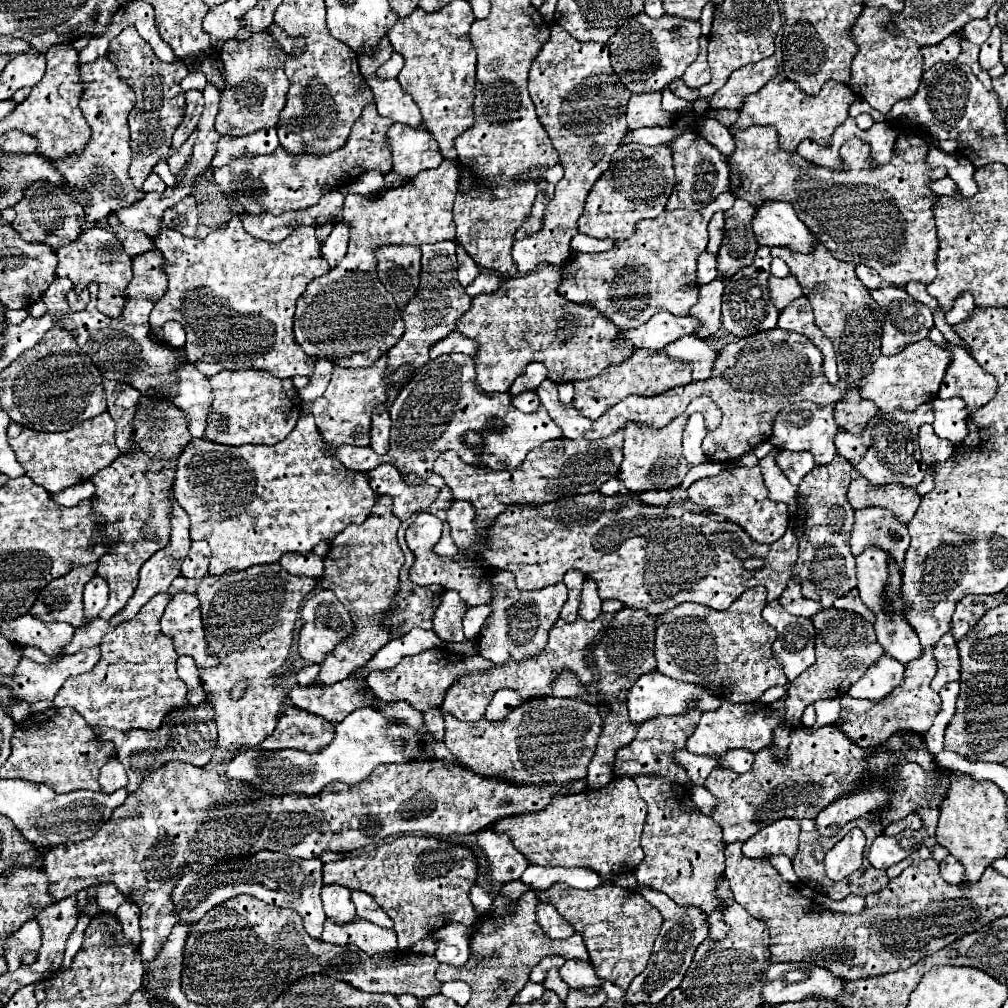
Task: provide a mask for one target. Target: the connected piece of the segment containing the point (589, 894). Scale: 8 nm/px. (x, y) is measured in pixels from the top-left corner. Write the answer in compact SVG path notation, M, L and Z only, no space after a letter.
M603 882L595 890L577 890L557 884L547 892L541 892L539 900L551 902L557 912L573 926L573 930L583 934L591 964L601 980L609 980L615 986L627 990L631 980L645 970L663 918L657 908L641 898L639 892L619 888L615 884L611 886L611 882Z

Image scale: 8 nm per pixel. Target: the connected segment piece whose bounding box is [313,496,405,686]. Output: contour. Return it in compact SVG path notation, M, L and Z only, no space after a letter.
M381 496L379 502L373 506L371 516L363 524L351 524L335 536L329 554L325 556L325 574L319 580L319 586L333 590L339 602L347 606L355 622L355 632L345 638L345 642L337 646L333 654L325 658L325 662L321 664L321 672L313 684L333 686L345 680L349 674L353 674L353 670L365 666L365 662L369 662L369 658L373 658L373 654L381 646L397 638L397 634L385 630L381 622L389 614L389 606L399 584L399 570L405 562L403 550L399 548L395 538L399 526L401 520L391 512L389 498Z

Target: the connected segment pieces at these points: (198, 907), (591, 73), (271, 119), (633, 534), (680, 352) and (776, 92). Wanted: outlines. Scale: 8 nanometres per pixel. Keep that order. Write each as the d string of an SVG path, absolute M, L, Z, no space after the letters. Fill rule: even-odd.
M261 850L251 858L223 862L211 868L203 868L201 864L187 866L185 874L179 878L171 894L171 900L177 906L179 920L193 922L203 918L211 908L219 906L225 900L239 894L249 894L249 896L261 898L267 904L295 910L303 918L305 932L311 938L321 940L323 924L327 920L323 912L323 902L321 902L321 888L323 888L323 862L319 858L303 860L303 858L289 858L279 852Z
M557 24L551 26L549 40L543 44L541 52L537 54L537 58L531 64L529 94L537 108L539 122L547 130L547 134L553 142L553 148L559 152L559 164L563 166L565 176L557 182L555 196L551 198L551 202L545 208L541 230L535 232L533 236L517 240L513 246L513 260L521 274L533 272L533 268L541 262L561 266L561 262L565 262L565 258L569 256L569 250L571 250L569 242L577 234L577 218L583 214L585 198L587 198L589 190L593 188L593 184L597 182L597 178L601 178L601 174L609 168L609 162L611 162L615 150L621 146L621 140L629 130L627 122L625 122L625 106L631 96L631 92L621 84L621 80L617 78L617 74L611 68L607 44L577 42L573 36L569 36Z
M269 32L253 34L245 42L229 42L223 46L221 54L227 72L227 88L221 94L219 114L215 122L215 130L221 136L247 136L261 128L277 126L279 112L285 108L287 94L287 76L283 72L285 52L279 48L275 38Z
M593 492L593 494L585 494L585 496L577 496L577 498L563 498L563 500L557 500L557 502L549 502L549 506L541 506L541 510L533 510L533 506L515 506L513 510L507 510L505 514L501 514L501 518L497 518L497 522L493 522L493 530L489 530L489 542L485 542L485 560L499 568L499 570L509 570L513 576L515 576L515 584L519 590L541 590L545 586L553 586L553 584L559 584L563 582L563 576L567 570L571 568L577 568L581 570L585 576L593 578L597 584L599 584L599 598L601 600L607 600L607 598L617 598L619 602L623 602L625 606L629 608L643 608L647 610L649 614L665 614L667 610L673 610L675 606L683 604L683 602L695 602L695 604L703 604L703 606L709 606L713 610L727 610L745 590L753 588L753 586L759 586L763 584L767 588L767 594L769 594L769 602L777 600L781 596L781 592L785 590L789 578L791 578L791 570L797 562L797 540L795 540L795 534L793 530L789 528L785 536L781 536L777 542L773 544L757 544L751 540L751 536L737 524L733 522L715 522L715 520L707 520L705 514L699 514L695 512L695 504L693 502L687 502L687 500L679 500L679 502L673 502L673 506L649 506L645 502L641 502L637 498L637 494L615 494L615 496L605 496L601 492ZM749 556L759 556L759 558L765 558L769 562L769 566L765 570L759 570L759 572L745 572L741 570L741 562Z
M697 336L679 338L677 342L671 342L671 346L663 348L663 352L667 352L669 358L677 358L687 364L693 364L695 382L707 380L713 376L713 366L715 366L717 354L719 354L705 340L699 340Z
M777 76L773 82L769 82L769 86L763 86L757 94L751 94L751 98L745 100L745 106L743 110L739 110L739 120L731 128L731 134L735 134L737 128L749 128L751 124L759 124L777 128L781 148L787 152L795 152L805 138L811 138L817 144L825 146L831 144L833 130L849 118L847 110L855 100L857 96L849 90L849 86L839 82L825 82L817 96L807 96L795 82Z

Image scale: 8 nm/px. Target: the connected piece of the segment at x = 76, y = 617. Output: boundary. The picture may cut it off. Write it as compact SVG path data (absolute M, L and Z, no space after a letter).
M97 562L77 566L41 590L31 614L43 622L67 622L75 628L89 624L83 612L83 586L93 578Z

